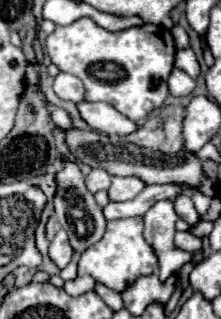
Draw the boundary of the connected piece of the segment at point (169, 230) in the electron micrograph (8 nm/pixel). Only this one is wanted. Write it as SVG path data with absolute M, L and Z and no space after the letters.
M162 200L156 202L146 214L144 214L144 238L154 248L154 254L158 258L158 278L166 282L172 274L176 274L186 262L190 262L190 252L180 250L174 244L174 224L178 216L174 212L172 202Z

